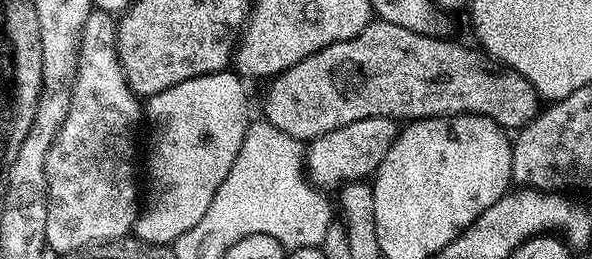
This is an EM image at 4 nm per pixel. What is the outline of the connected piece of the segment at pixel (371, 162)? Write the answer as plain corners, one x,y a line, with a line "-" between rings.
366,117
362,121
350,121
350,125
342,125
342,129
334,129
307,144
306,174
321,189
339,189
346,183
367,180
375,176
386,153
390,153
397,134
395,119

